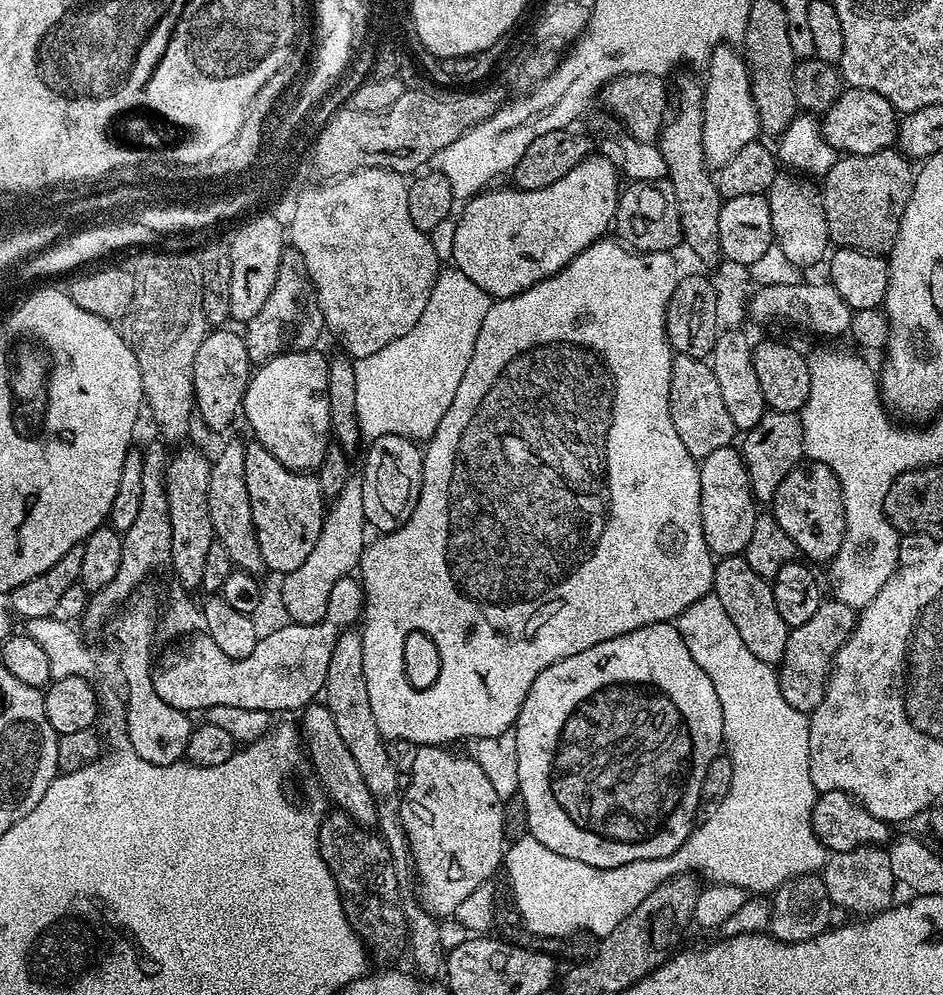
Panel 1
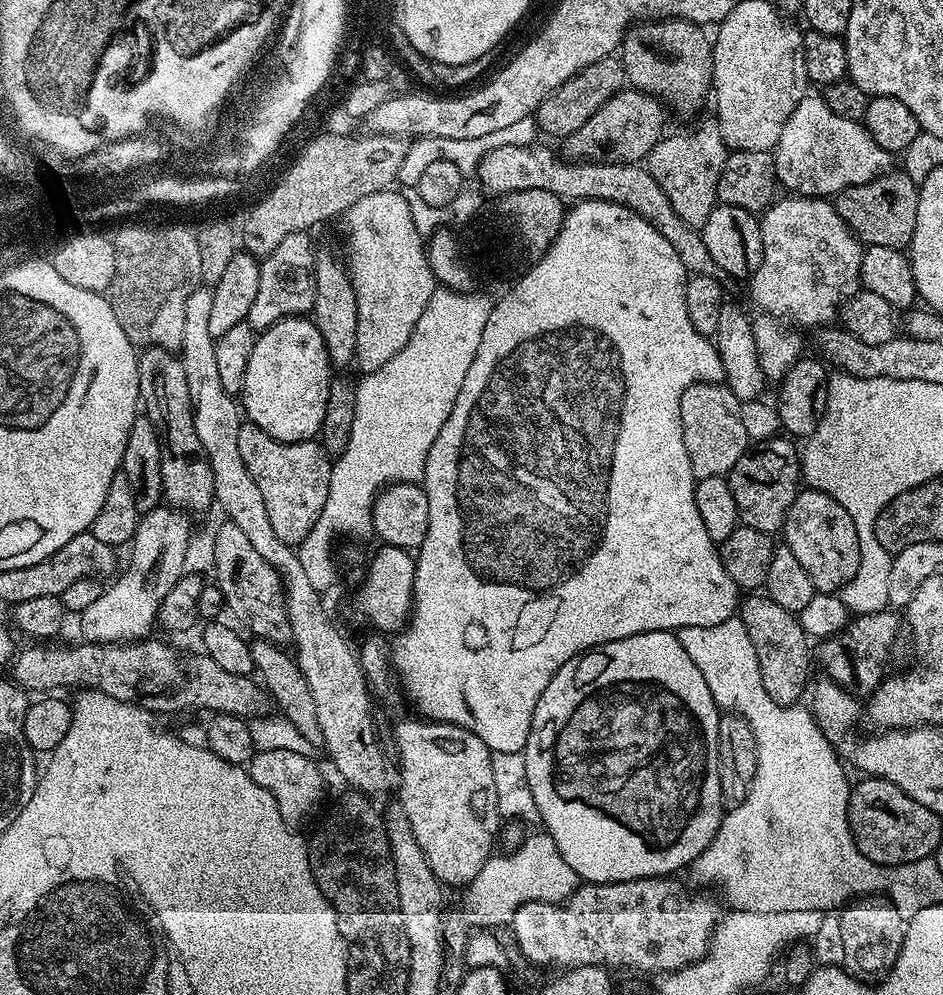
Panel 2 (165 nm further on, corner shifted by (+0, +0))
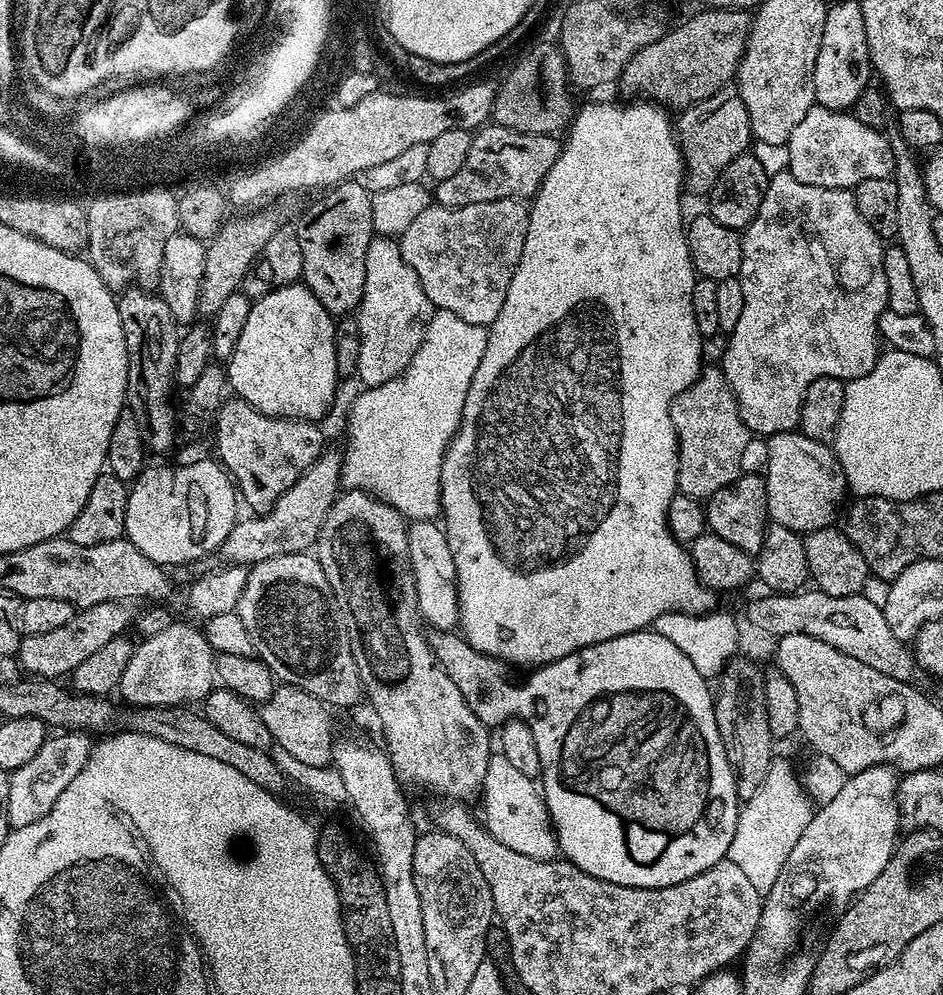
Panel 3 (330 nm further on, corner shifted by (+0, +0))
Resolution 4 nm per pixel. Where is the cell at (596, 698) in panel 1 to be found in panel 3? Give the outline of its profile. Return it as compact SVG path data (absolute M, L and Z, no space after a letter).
M436 630L431 633L430 643L436 661L454 681L454 686L462 693L462 698L473 710L475 717L489 728L501 727L512 719L525 721L534 734L534 746L538 746L540 759L539 783L542 785L544 801L552 815L552 827L556 830L556 842L563 859L578 866L586 874L594 878L602 878L606 882L614 882L631 888L665 888L678 882L686 882L725 859L730 850L730 842L736 833L736 823L740 817L741 805L736 794L736 779L732 773L730 762L726 758L726 750L722 746L722 738L716 725L716 706L713 689L708 689L709 681L698 670L694 670L694 662L670 642L670 638L662 638L662 634L645 630L622 634L618 638L610 638L606 642L598 642L570 654L566 658L558 658L554 662L544 664L541 668L531 669L524 678L515 677L513 669L503 662L484 662L488 664L452 664L452 652L465 651L466 641L463 635L451 631Z

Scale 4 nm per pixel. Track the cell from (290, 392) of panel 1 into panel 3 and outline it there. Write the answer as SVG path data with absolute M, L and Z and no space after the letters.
M303 283L282 286L270 294L255 297L246 317L246 327L238 338L238 346L234 346L234 354L226 361L226 380L231 391L233 388L239 399L267 416L281 416L284 420L323 421L323 416L336 400L336 325L337 321Z

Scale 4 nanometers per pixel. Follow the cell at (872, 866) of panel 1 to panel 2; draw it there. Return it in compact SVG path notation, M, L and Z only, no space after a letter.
M880 898L849 903L839 913L839 917L845 946L843 967L857 978L876 978L887 973L902 950L906 917L891 902L885 902Z

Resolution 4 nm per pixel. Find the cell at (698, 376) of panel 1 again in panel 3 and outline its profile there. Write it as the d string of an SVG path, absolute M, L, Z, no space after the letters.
M705 367L700 377L678 394L670 410L679 447L676 487L679 492L701 502L733 484L741 475L740 463L748 448L750 433L740 417L740 406L719 367Z

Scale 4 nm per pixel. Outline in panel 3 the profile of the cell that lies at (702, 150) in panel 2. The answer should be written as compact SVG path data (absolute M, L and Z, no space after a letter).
M735 90L715 92L710 98L699 100L697 104L683 109L679 116L680 121L677 119L674 127L678 133L680 153L684 155L687 191L707 194L711 192L722 170L726 170L734 158L749 151L748 140L753 139L753 134L746 102L742 102L739 92Z

